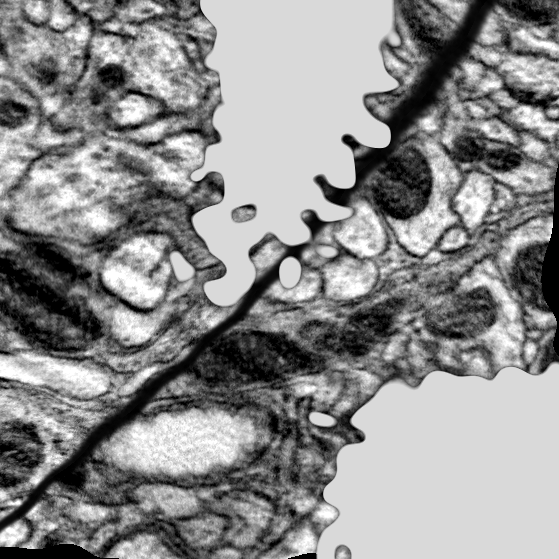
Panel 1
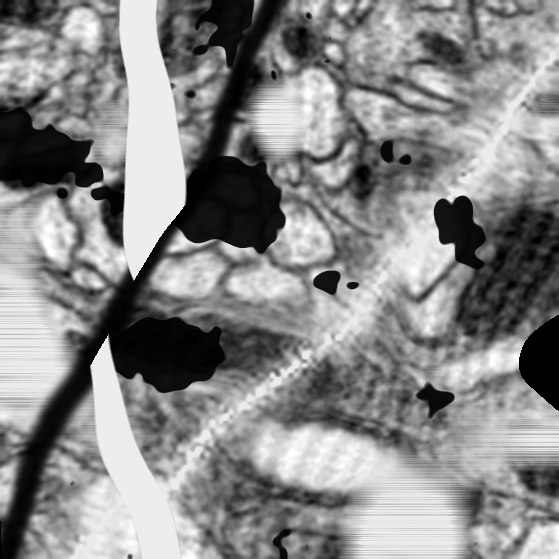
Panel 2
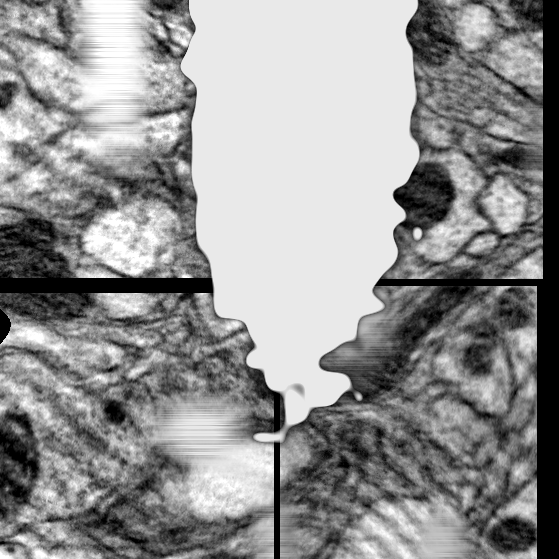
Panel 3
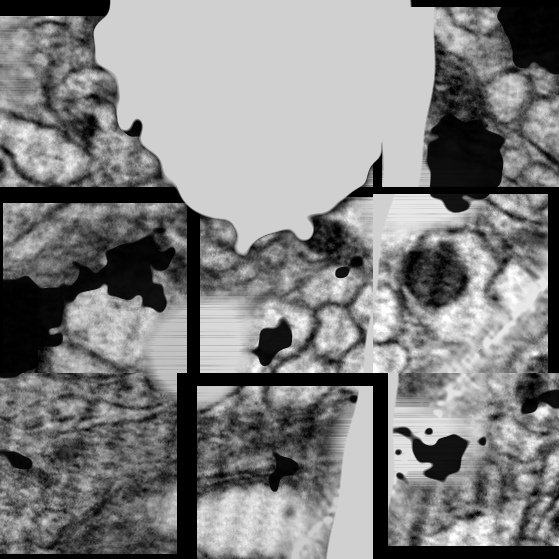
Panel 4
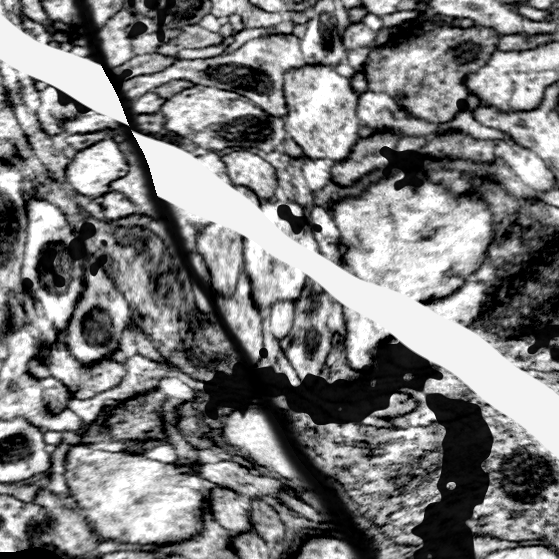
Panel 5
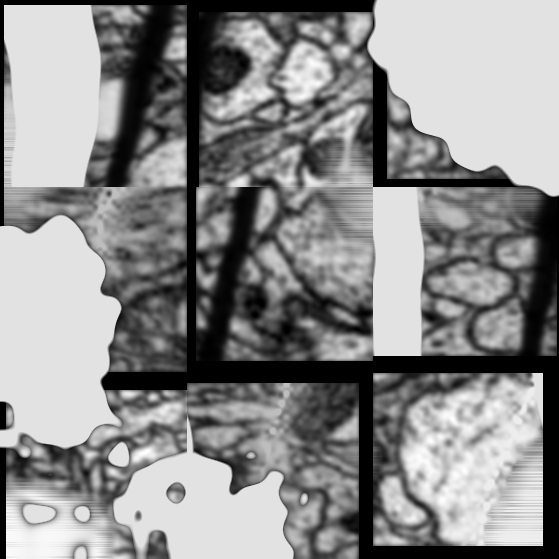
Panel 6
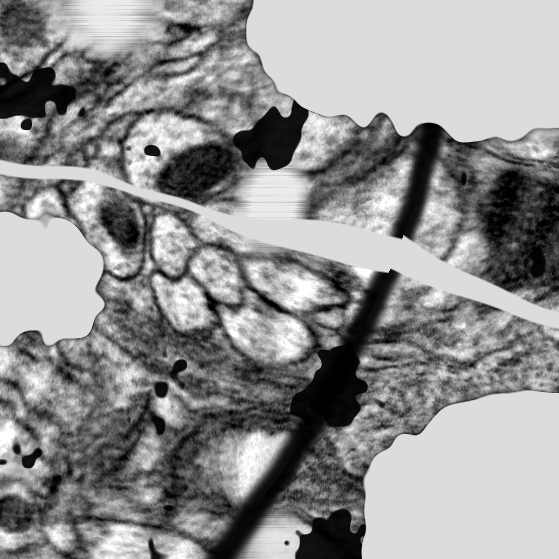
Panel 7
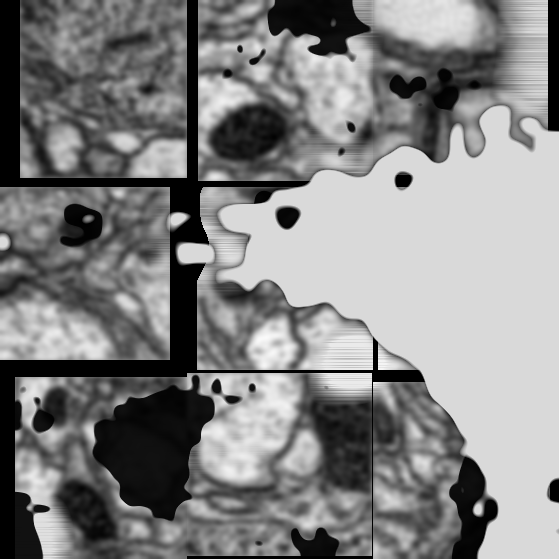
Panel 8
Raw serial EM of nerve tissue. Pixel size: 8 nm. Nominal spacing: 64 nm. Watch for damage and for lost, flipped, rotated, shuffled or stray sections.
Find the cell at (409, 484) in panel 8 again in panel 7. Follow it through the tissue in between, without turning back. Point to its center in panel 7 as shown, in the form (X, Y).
(86, 378)

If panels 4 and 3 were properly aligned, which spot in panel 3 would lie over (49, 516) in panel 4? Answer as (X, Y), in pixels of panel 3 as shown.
(94, 492)

